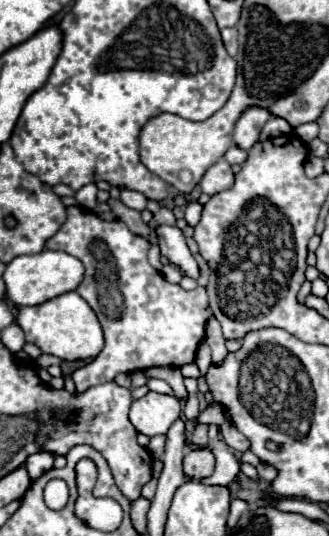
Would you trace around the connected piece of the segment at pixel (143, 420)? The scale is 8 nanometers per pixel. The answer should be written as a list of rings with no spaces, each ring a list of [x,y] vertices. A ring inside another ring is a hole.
[[[148,392],[146,396],[132,402],[130,422],[138,432],[150,438],[150,436],[166,434],[172,422],[180,416],[180,412],[182,412],[182,406],[178,398],[168,394]]]

